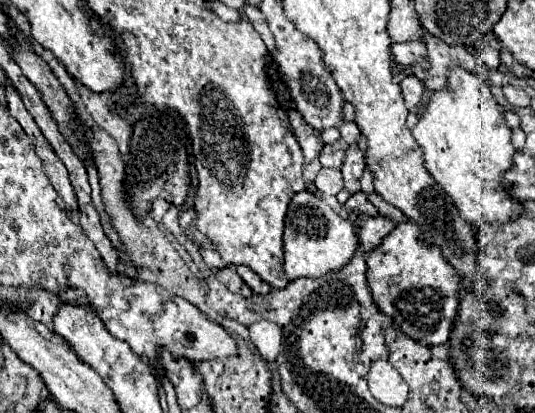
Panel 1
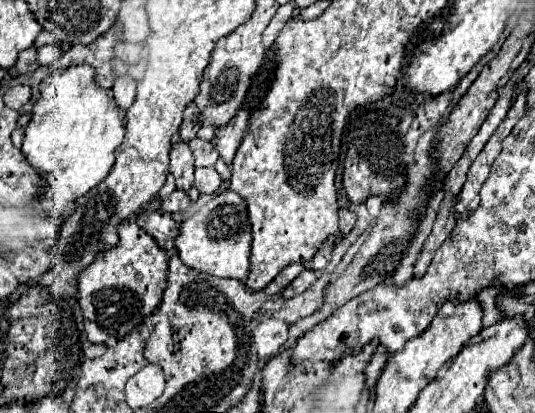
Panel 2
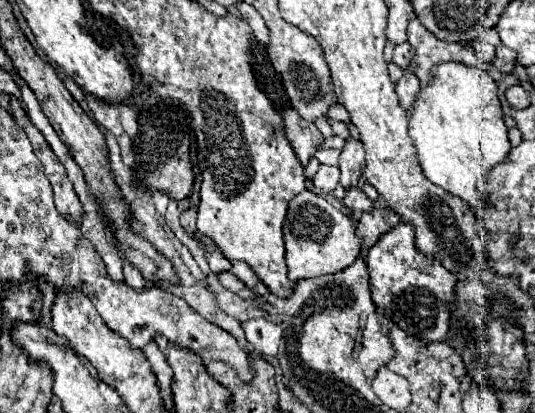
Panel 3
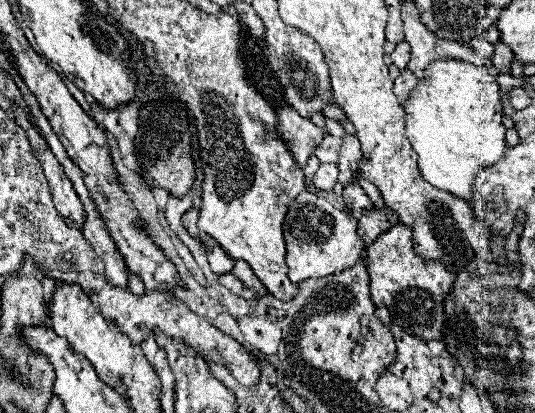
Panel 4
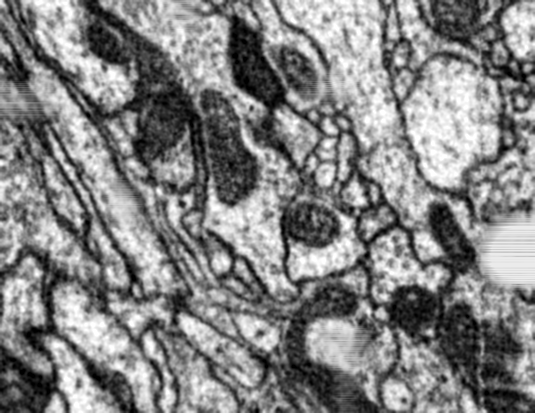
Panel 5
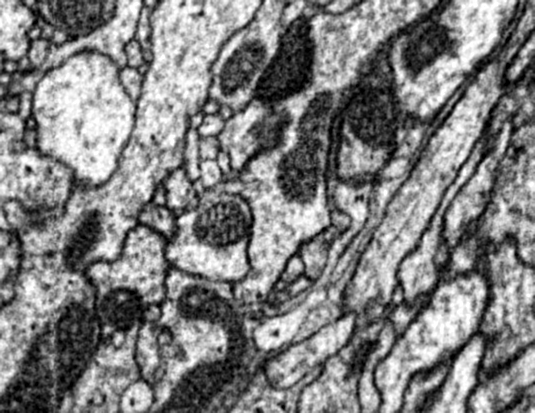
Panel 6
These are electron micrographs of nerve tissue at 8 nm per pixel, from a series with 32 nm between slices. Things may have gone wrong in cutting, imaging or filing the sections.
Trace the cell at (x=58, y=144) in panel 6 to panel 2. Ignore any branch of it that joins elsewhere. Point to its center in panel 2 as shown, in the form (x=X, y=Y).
(x=71, y=139)

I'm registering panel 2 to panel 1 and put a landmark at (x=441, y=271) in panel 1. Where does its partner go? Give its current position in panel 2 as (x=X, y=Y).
(x=93, y=271)

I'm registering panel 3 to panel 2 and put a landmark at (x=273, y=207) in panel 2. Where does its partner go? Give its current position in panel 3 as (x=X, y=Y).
(x=261, y=207)

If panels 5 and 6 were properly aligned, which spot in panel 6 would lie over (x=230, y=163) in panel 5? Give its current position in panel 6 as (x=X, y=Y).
(x=304, y=163)

